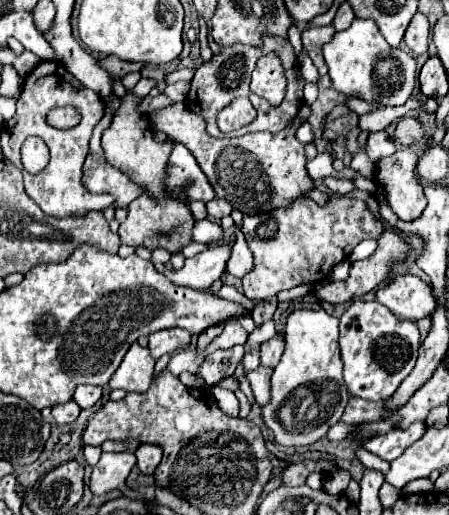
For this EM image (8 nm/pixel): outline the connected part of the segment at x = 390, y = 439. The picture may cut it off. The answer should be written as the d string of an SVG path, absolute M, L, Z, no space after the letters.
M412 422L412 426L408 426L406 430L394 428L388 434L380 434L370 438L368 442L364 442L364 448L370 450L372 454L380 456L386 462L396 460L410 444L414 444L418 438L424 436L426 430L426 422Z

